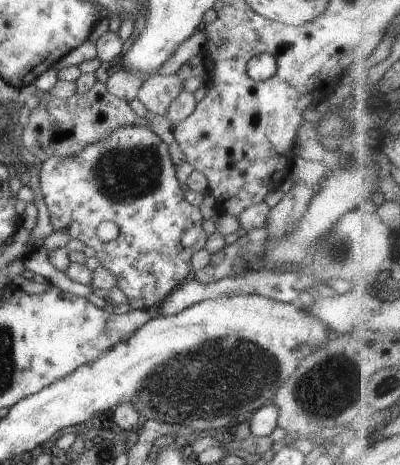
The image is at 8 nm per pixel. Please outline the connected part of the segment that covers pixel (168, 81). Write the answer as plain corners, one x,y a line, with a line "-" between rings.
175,74
149,76
137,90
135,97
145,108
145,112
166,115
168,105
182,90
182,81

